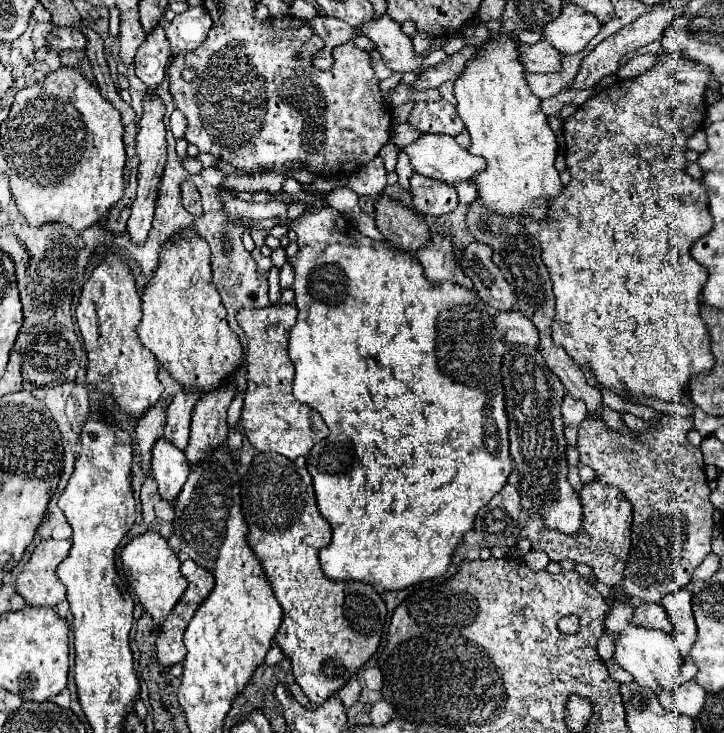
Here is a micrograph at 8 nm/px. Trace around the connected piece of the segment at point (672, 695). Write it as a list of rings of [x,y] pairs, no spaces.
[[[688,681],[684,685],[678,685],[668,695],[660,695],[660,701],[668,711],[682,713],[688,717],[698,717],[700,709],[704,707],[706,695],[708,693],[700,685],[696,685],[694,681]]]

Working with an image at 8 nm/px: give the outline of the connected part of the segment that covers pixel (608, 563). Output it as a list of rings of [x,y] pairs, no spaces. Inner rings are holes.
[[[598,479],[584,483],[578,491],[584,515],[584,533],[580,535],[564,535],[560,531],[552,531],[544,527],[540,515],[530,515],[524,527],[520,529],[520,537],[532,543],[532,549],[544,551],[552,561],[560,563],[562,559],[572,559],[576,563],[586,563],[598,581],[604,585],[616,587],[622,583],[622,571],[628,561],[630,551],[630,527],[632,527],[632,503],[618,491],[614,485],[604,485]]]

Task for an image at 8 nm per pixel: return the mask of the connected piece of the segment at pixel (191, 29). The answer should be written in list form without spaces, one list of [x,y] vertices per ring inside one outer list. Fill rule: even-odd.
[[[198,5],[186,9],[184,13],[178,13],[166,27],[166,37],[174,53],[194,51],[204,43],[210,27],[212,27],[212,19],[208,11],[202,5]]]

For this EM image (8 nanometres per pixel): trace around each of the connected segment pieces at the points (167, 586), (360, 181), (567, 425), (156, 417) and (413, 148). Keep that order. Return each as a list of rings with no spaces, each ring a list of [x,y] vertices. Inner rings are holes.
[[[146,531],[138,537],[134,537],[120,553],[124,569],[132,577],[132,589],[138,595],[142,607],[152,615],[154,621],[160,625],[168,617],[168,613],[174,609],[174,603],[182,597],[182,593],[188,587],[188,581],[180,573],[180,559],[178,555],[170,549],[168,541],[158,535],[156,531]]]
[[[379,157],[365,166],[358,167],[348,177],[348,187],[358,195],[380,195],[386,187],[386,169]]]
[[[564,395],[562,419],[564,419],[564,435],[566,435],[566,441],[570,447],[576,445],[576,429],[578,429],[580,421],[586,417],[588,417],[588,411],[586,411],[584,401],[574,399],[572,395]],[[568,433],[572,433],[572,437],[568,437]]]
[[[154,405],[152,411],[148,411],[148,415],[142,415],[138,419],[136,437],[138,437],[138,447],[140,447],[140,453],[142,453],[142,469],[146,473],[150,469],[152,447],[162,437],[164,423],[166,423],[166,407],[158,407],[158,405]]]
[[[424,133],[418,141],[414,141],[412,145],[406,145],[402,151],[410,157],[410,163],[412,163],[412,167],[414,167],[416,173],[420,173],[424,177],[430,177],[430,179],[444,181],[444,183],[472,181],[480,171],[484,171],[484,159],[468,153],[466,149],[462,149],[454,141],[454,137],[450,137],[450,135]]]

